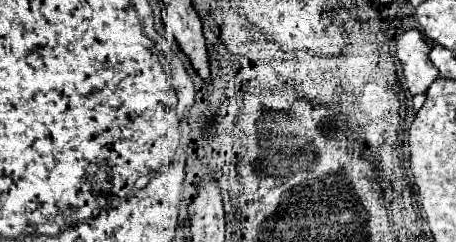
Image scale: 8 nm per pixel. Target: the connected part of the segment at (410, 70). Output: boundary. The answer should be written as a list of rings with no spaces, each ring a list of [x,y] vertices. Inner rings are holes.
[[[410,29],[398,39],[396,49],[410,93],[412,95],[424,93],[438,77],[438,69],[428,59],[430,43],[424,41],[418,29]]]

